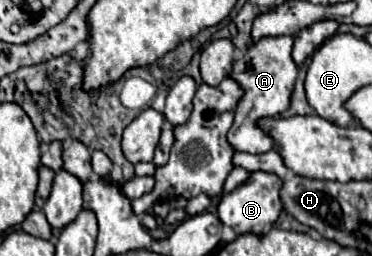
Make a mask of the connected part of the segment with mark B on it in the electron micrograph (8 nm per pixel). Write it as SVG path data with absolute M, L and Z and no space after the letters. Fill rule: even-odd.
M253 172L251 180L247 184L243 184L241 188L237 188L231 194L225 194L221 198L219 204L219 220L227 226L231 226L237 234L245 234L245 232L255 232L255 234L263 234L263 230L271 228L275 224L275 220L281 214L281 204L279 204L279 188L281 188L281 180L275 174L267 174L267 172Z

